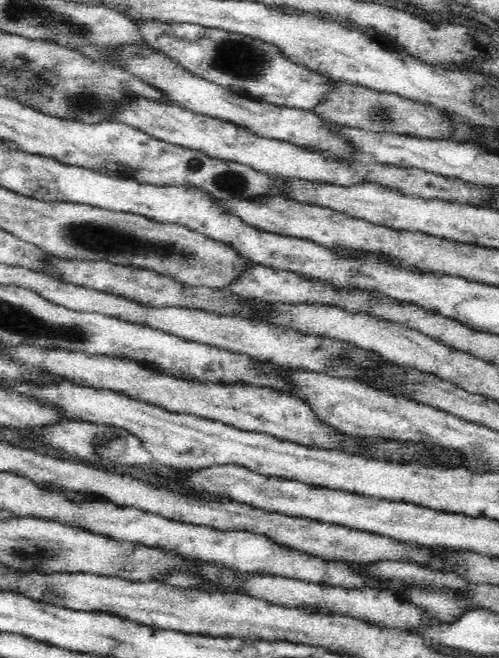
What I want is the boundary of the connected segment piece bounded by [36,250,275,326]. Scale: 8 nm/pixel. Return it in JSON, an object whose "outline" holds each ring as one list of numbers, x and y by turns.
{"outline":[[43,250,39,252,39,258,42,259,42,268,36,271,42,272,42,274,48,274,50,276,54,276,55,279,58,279,66,284,72,284,76,287,90,288,91,290,98,292,106,292,107,294,120,296,121,298,132,300,134,303,138,303,140,305,146,305,150,308,194,308,195,310,206,311,206,312,210,312,211,314,218,314,220,316,238,316,239,319,242,320,255,320,255,323,270,323,270,325,274,326,273,315,275,314,275,310,272,305,262,304,262,302,255,302,255,300,250,300,250,298,242,298,238,294,234,293,229,288,229,286,223,288,210,288,210,286,206,286,206,285,192,285,192,286,184,285,182,284,182,282,178,281,178,278,176,276,170,276,169,273,156,272,152,268,142,268,141,266,136,267,134,265,128,265,128,264,114,264,113,261,110,260,88,260,85,257,78,257,78,256,76,257,54,256,53,253,43,252]]}

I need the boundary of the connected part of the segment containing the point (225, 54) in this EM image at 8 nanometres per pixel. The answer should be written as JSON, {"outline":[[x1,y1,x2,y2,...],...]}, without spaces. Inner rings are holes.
{"outline":[[141,17,133,20,150,48,166,54,193,75,238,95,278,106,311,110,331,88,330,80,292,63,274,44,189,21,141,20]]}

